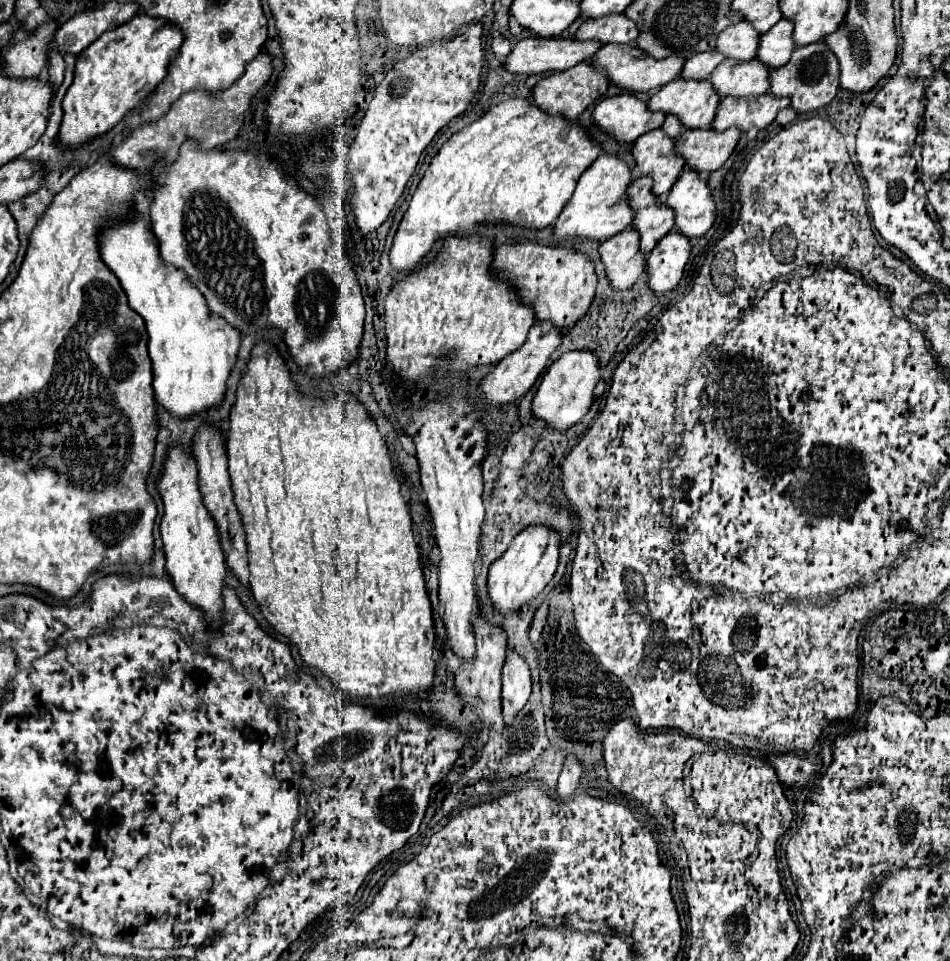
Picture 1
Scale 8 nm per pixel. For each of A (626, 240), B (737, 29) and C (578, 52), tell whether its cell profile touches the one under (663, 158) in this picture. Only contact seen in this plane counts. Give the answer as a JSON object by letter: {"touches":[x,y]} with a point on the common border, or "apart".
{"A":"apart","B":"apart","C":"apart"}

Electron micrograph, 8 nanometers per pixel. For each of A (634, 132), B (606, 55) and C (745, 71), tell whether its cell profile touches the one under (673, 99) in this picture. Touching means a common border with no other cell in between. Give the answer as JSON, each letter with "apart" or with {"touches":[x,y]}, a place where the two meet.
{"A":{"touches":[655,110]},"B":{"touches":[664,84]},"C":{"touches":[714,88]}}

